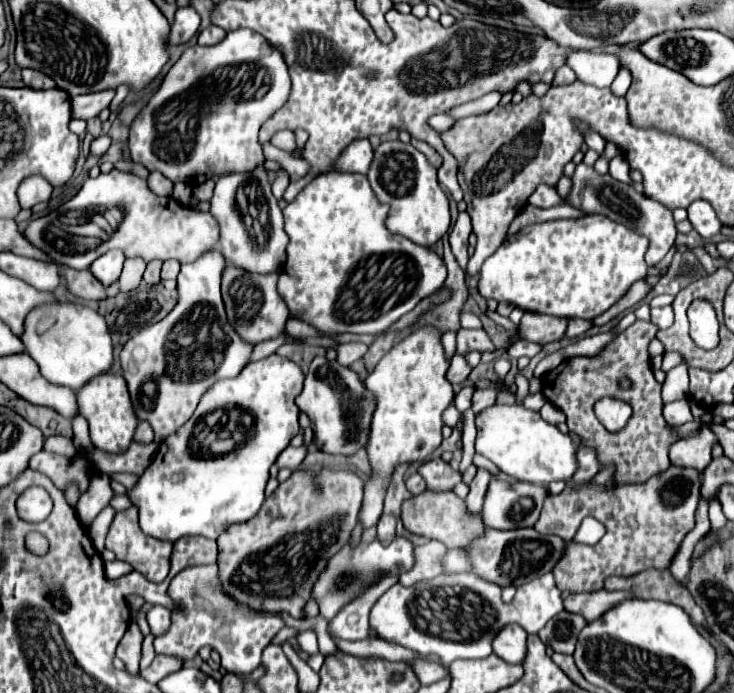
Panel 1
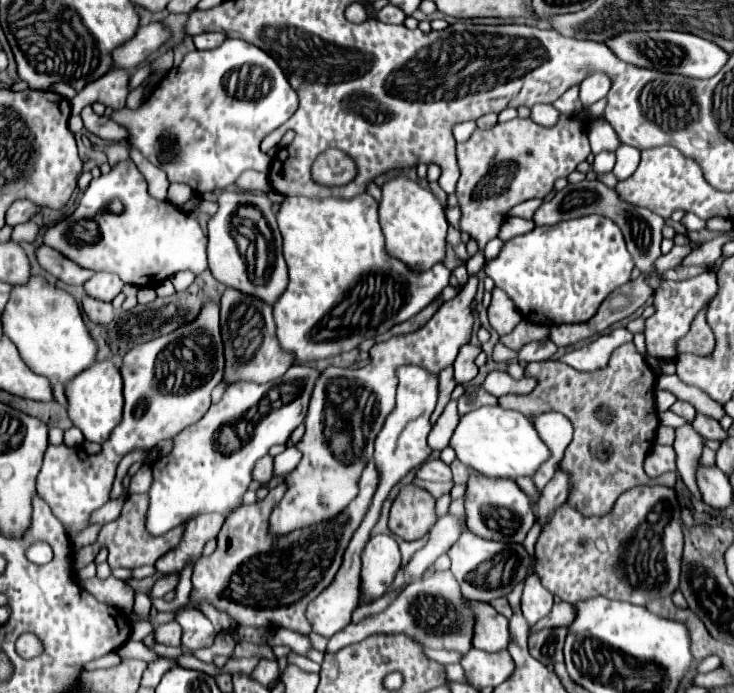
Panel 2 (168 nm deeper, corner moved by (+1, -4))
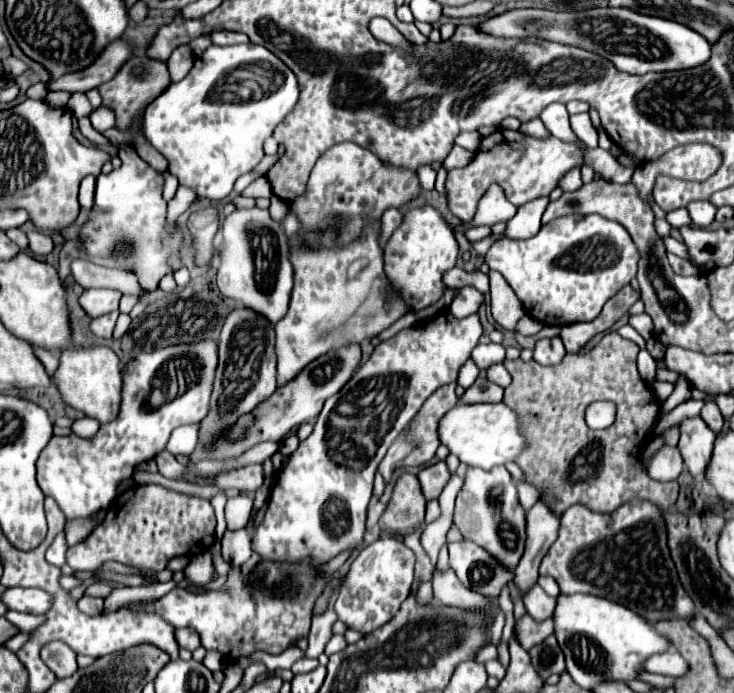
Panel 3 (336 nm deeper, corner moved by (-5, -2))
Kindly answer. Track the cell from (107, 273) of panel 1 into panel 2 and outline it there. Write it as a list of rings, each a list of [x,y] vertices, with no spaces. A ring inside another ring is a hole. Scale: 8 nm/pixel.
[[[98,271],[94,273],[92,279],[88,279],[84,283],[84,291],[96,299],[102,301],[112,301],[120,291],[122,291],[122,279],[118,279],[118,275],[110,273],[110,271]]]

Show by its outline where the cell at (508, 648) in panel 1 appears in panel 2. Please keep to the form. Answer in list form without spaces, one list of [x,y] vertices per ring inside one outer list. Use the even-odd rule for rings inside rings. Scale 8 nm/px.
[[[472,603],[472,609],[476,613],[476,629],[474,629],[474,647],[498,653],[508,649],[510,645],[510,629],[508,619],[502,617],[492,605],[488,603]]]

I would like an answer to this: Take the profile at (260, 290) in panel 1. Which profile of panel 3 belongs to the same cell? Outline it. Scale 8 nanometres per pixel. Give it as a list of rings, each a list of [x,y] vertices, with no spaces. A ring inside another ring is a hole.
[[[246,307],[234,309],[222,327],[220,341],[218,341],[218,355],[220,357],[218,357],[216,381],[214,381],[214,389],[212,389],[212,397],[210,397],[210,411],[204,417],[204,421],[200,421],[198,445],[200,445],[200,441],[204,441],[204,437],[212,437],[212,433],[216,433],[216,429],[224,429],[224,425],[232,425],[232,421],[236,421],[236,417],[240,417],[244,413],[252,413],[256,403],[260,405],[260,401],[266,401],[276,391],[274,325],[268,319],[264,319],[262,315],[258,315]]]

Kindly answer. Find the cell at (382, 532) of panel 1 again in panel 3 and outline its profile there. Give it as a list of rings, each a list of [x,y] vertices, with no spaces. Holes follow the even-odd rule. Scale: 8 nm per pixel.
[[[382,537],[372,545],[366,545],[350,565],[350,571],[334,601],[336,615],[348,629],[368,635],[396,615],[404,599],[410,595],[412,581],[414,553],[396,537]]]

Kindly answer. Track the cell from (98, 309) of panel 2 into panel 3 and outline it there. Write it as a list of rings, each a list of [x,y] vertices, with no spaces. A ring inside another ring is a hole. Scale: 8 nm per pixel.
[[[118,311],[110,313],[110,315],[104,315],[104,317],[98,317],[96,321],[90,323],[90,329],[96,337],[102,337],[102,339],[112,339],[112,331],[114,331],[114,325],[116,325],[116,319],[118,319]]]

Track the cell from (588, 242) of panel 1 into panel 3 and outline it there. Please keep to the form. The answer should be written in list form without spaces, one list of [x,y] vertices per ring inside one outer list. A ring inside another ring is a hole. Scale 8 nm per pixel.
[[[568,215],[542,225],[530,239],[496,241],[484,261],[502,273],[530,317],[544,325],[568,325],[598,317],[604,303],[636,277],[640,253],[620,223],[600,215]]]

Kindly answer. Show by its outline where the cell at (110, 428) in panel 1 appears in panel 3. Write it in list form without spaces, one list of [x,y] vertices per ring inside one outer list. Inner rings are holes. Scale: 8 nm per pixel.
[[[92,345],[92,347],[64,349],[64,353],[60,353],[60,365],[52,375],[52,381],[58,387],[62,399],[74,409],[82,411],[86,417],[98,419],[100,423],[116,419],[120,407],[122,373],[120,373],[120,361],[110,347]]]

